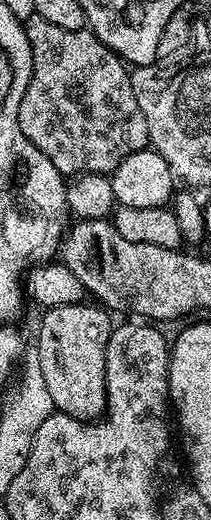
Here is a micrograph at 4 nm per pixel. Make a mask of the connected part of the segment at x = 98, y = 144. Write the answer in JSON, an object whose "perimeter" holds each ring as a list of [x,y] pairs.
{"perimeter":[[[35,16],[24,22],[30,40],[32,75],[18,108],[18,124],[65,176],[111,175],[116,166],[149,145],[146,116],[138,108],[132,76],[124,59],[103,46],[91,29],[66,32]]]}

